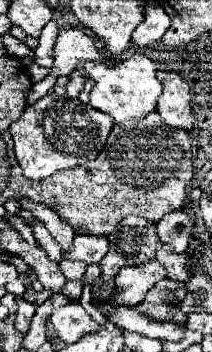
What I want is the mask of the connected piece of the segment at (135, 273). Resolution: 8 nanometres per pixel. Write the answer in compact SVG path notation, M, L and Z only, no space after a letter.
M157 260L145 262L141 266L121 268L121 272L115 278L117 290L109 294L109 302L113 302L115 306L133 308L145 298L149 288L153 288L155 282L163 278L167 278L167 272Z

